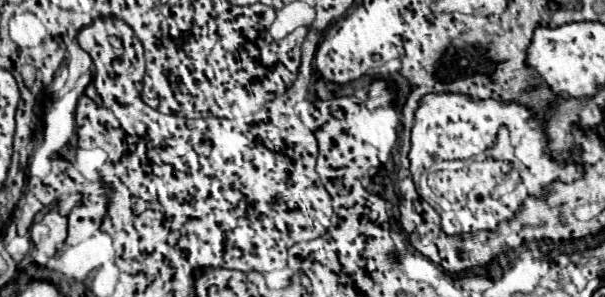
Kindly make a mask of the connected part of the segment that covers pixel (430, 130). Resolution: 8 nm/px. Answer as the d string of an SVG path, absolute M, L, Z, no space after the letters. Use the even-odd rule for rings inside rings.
M427 94L421 100L421 106L415 114L415 126L411 130L411 174L417 186L417 192L421 194L423 200L427 200L439 214L441 214L441 224L447 234L467 234L475 230L493 230L503 218L511 218L517 212L519 202L527 196L537 192L539 186L543 186L545 180L575 180L581 176L581 168L575 164L561 166L559 162L553 162L549 156L545 156L545 132L541 126L541 116L535 120L529 120L529 110L525 110L519 104L503 104L497 100L471 100L469 96L461 94ZM501 126L507 126L511 146L515 152L515 164L519 168L519 182L515 188L507 186L507 172L511 170L509 162L501 162L497 158L491 158L489 150L497 146L497 134ZM443 162L465 162L461 168L443 168ZM523 170L531 176L539 176L531 180L529 184L523 180Z

